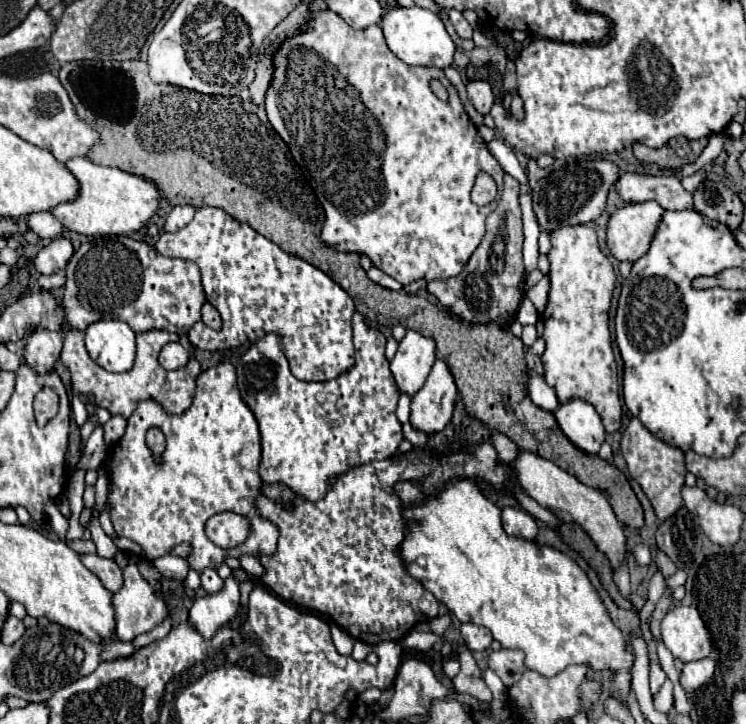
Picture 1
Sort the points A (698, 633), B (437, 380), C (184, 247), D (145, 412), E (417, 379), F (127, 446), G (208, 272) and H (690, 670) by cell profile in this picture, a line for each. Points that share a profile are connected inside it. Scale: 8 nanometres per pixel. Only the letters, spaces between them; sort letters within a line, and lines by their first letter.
A
B
C G
D F
E
H

